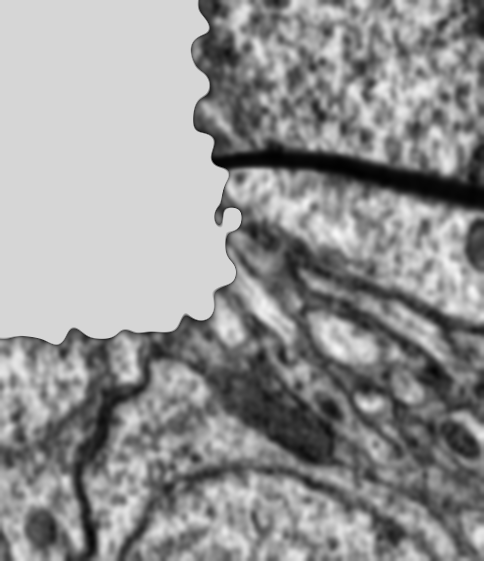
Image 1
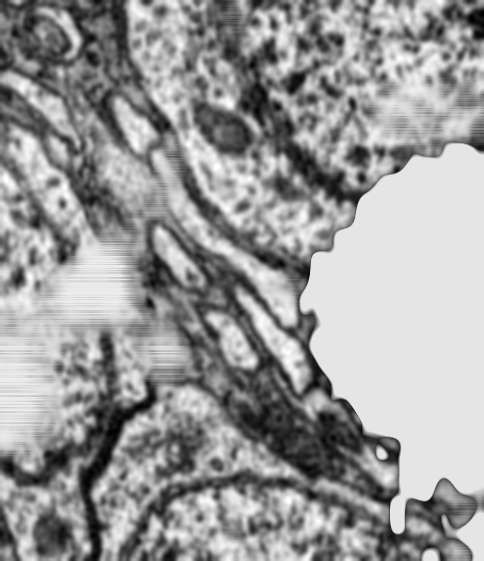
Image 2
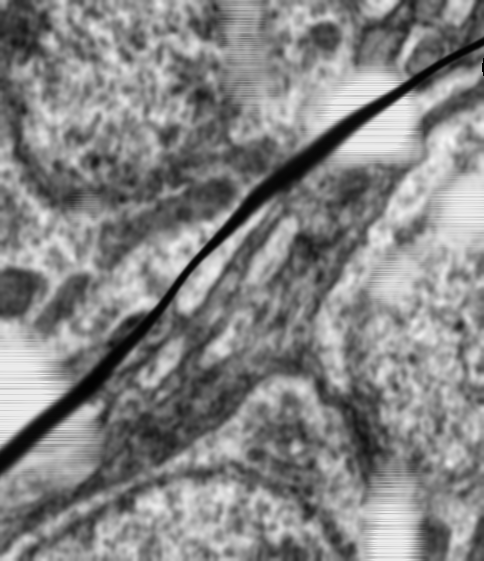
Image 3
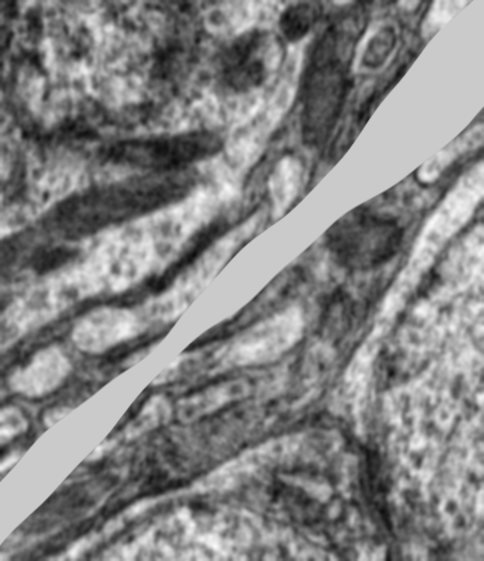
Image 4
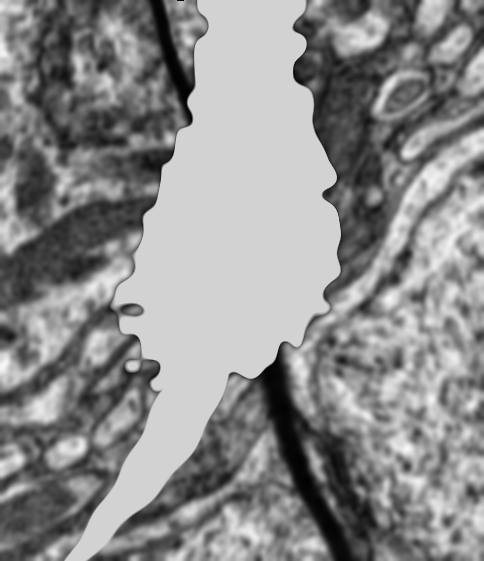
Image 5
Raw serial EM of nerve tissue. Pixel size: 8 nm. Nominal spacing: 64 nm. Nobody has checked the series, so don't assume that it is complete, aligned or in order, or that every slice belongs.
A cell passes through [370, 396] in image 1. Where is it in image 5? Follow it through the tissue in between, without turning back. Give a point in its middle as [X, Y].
[61, 456]

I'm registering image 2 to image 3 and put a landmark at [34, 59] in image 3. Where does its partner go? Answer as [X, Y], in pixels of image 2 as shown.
[462, 52]

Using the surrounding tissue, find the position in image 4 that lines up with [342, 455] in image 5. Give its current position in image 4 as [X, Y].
[370, 468]

